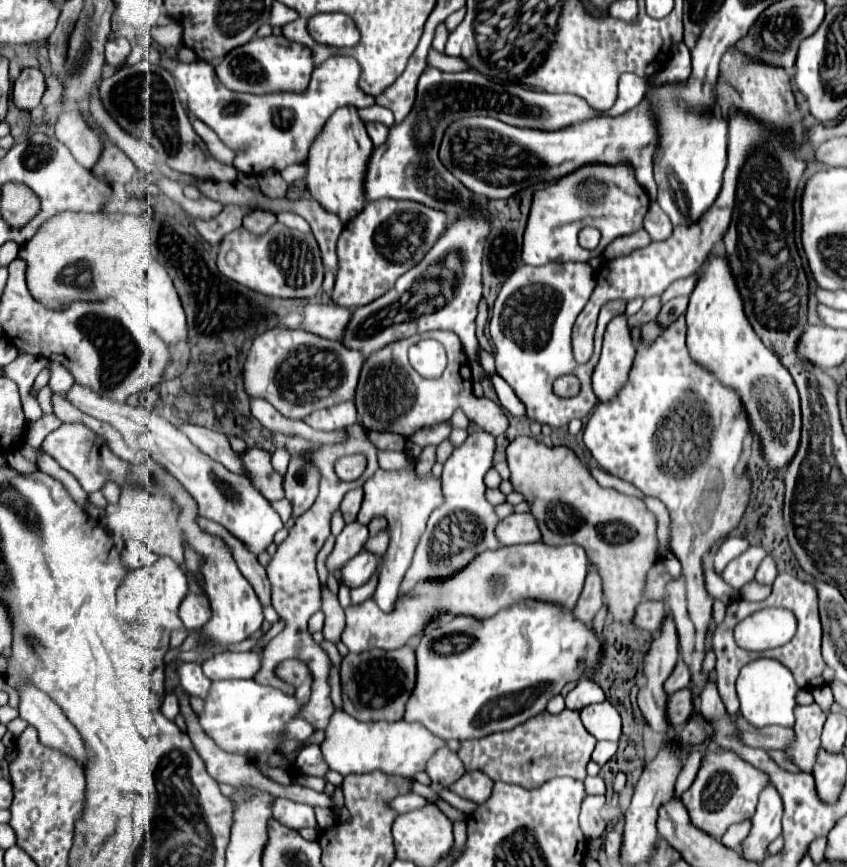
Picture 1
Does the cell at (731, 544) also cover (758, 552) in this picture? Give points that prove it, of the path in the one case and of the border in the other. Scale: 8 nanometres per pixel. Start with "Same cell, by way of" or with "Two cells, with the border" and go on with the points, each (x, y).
Two cells, with the border (720, 574), (727, 567), (727, 564), (731, 562), (731, 560), (737, 559), (737, 556), (740, 556), (743, 552), (746, 552), (747, 548), (750, 545)

